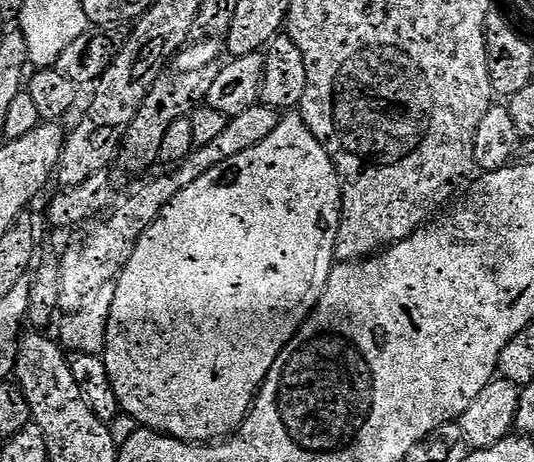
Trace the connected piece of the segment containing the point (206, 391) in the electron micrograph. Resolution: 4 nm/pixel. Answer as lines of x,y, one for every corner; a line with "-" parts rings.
298,112
287,113
276,124
272,136
260,140
256,148
248,148
248,152
240,152
240,156
224,160
224,164
204,172
196,184
188,184
188,188
181,190
142,233
128,264
114,282
104,361
121,413
135,418
139,427
167,434
181,442
210,444
233,434
250,413
262,381
268,376
272,364
276,364
276,356
280,356
280,352
292,341
325,292
328,276
336,265
334,249
341,219
342,181
338,179
338,169

